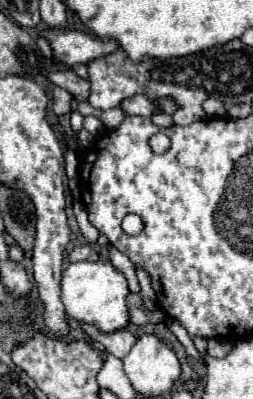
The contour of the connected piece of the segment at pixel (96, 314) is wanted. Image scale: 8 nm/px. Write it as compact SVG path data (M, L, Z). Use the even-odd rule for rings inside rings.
M109 259L91 263L91 261L79 261L71 263L63 271L61 279L61 301L65 305L65 311L71 319L95 325L99 331L111 333L125 329L129 325L129 309L127 309L127 297L129 287L127 279L111 265Z

